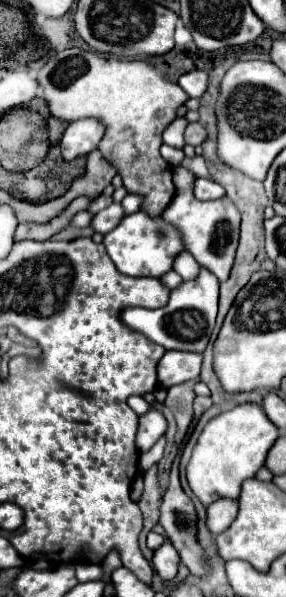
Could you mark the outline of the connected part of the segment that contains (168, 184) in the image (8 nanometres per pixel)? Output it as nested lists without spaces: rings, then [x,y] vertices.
[[[68,48],[52,56],[40,70],[38,84],[44,88],[44,98],[52,116],[68,122],[84,116],[98,116],[104,120],[106,136],[98,148],[108,160],[112,160],[114,144],[130,140],[136,146],[138,158],[130,164],[116,162],[118,174],[128,192],[144,196],[144,212],[150,216],[162,214],[176,192],[172,172],[168,172],[168,164],[160,156],[162,132],[176,118],[188,94],[144,60],[106,60],[92,50],[80,48]]]

